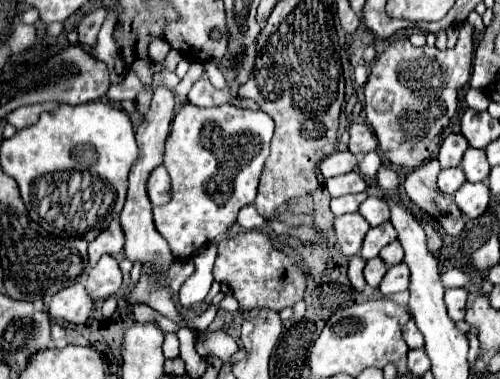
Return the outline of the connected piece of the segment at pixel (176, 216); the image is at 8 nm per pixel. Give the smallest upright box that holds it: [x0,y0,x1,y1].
[152,103,274,259]

